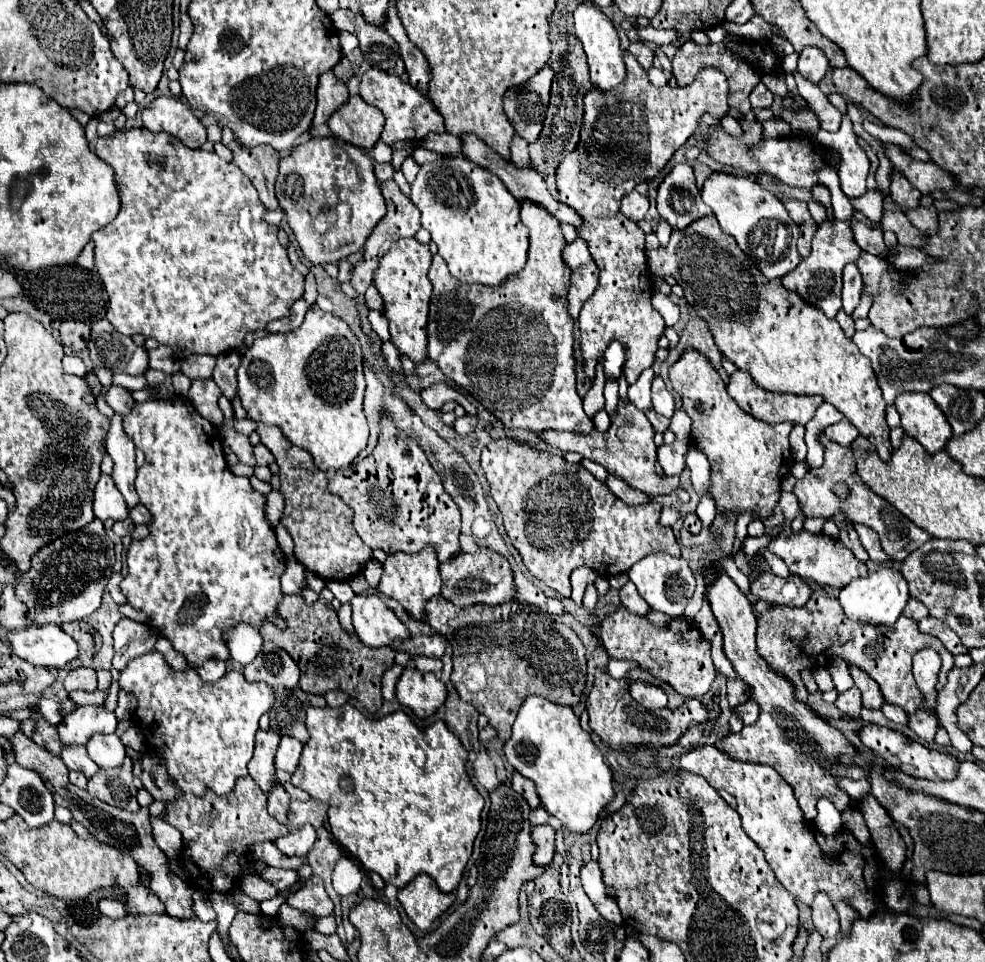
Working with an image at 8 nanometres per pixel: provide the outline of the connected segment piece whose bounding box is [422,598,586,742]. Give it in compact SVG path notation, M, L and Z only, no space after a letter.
M430 598L424 606L424 624L432 630L440 632L452 646L454 654L454 670L452 684L456 686L460 698L470 702L480 714L484 714L492 726L498 730L498 738L504 742L510 734L512 722L516 718L516 710L524 702L524 698L538 694L548 698L550 702L576 706L582 698L586 684L586 650L580 638L572 632L572 628L556 622L544 610L534 604L506 602L498 606L470 606L470 610L456 610L452 602L444 598Z

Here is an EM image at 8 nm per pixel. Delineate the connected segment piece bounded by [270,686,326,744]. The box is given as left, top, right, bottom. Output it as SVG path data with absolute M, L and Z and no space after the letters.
M298 686L292 690L278 690L276 702L270 710L272 730L276 730L282 736L284 734L292 736L304 744L308 740L308 730L304 724L308 706L324 708L326 700L324 696L318 696L318 694L306 694Z

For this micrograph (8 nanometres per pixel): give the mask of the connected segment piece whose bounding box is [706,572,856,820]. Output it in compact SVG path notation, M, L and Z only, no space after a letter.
M718 572L714 584L706 586L706 598L720 624L724 636L724 654L732 662L738 676L752 688L754 700L760 704L760 718L752 726L742 728L738 734L730 734L718 742L720 750L732 754L740 762L754 762L772 766L792 788L796 802L800 804L806 820L814 820L818 810L816 802L828 798L834 804L842 804L842 790L836 786L836 778L830 776L824 766L836 762L840 754L856 756L856 750L848 744L840 730L832 728L826 720L814 714L806 704L792 698L792 684L778 674L772 674L764 660L756 654L756 616L750 600L730 580L728 574Z

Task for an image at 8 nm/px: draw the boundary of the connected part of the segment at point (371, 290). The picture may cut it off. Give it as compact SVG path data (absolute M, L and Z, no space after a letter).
M368 286L368 290L366 290L364 298L366 298L366 304L368 304L372 310L380 310L380 312L384 310L384 300L380 298L380 294L378 294L376 286Z

